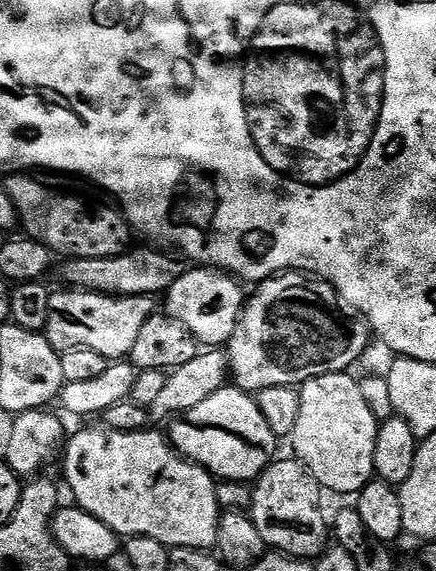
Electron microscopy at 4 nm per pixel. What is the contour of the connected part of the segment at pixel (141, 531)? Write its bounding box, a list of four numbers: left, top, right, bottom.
[63,427,221,550]

